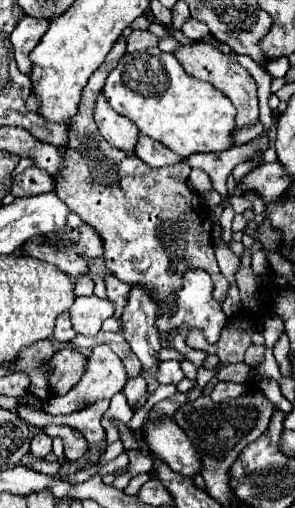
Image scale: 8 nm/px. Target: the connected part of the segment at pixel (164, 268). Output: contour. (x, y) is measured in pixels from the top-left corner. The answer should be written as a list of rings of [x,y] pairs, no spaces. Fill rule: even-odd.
[[[121,36],[113,50],[109,52],[109,58],[105,58],[105,62],[91,74],[83,96],[81,96],[81,104],[79,104],[79,112],[75,114],[71,128],[69,128],[69,146],[65,150],[65,170],[61,170],[61,174],[55,178],[55,190],[59,194],[59,198],[63,198],[67,202],[67,206],[71,208],[71,212],[75,212],[85,224],[89,224],[99,238],[103,240],[103,260],[105,266],[111,270],[113,276],[117,276],[121,282],[125,284],[133,284],[133,286],[143,286],[151,298],[155,298],[155,304],[159,306],[161,302],[169,302],[169,298],[173,298],[173,294],[181,288],[183,282],[183,274],[187,270],[207,270],[213,278],[213,286],[215,286],[215,298],[219,302],[225,302],[227,298],[227,290],[229,290],[229,282],[221,276],[219,272],[219,264],[213,252],[213,244],[211,244],[211,218],[207,214],[207,206],[201,200],[199,194],[195,194],[189,186],[187,186],[187,178],[191,172],[191,166],[187,162],[179,162],[179,164],[171,164],[165,168],[147,168],[143,164],[143,168],[137,170],[139,158],[131,156],[131,170],[123,170],[125,162],[129,160],[129,156],[117,148],[113,148],[109,142],[105,142],[105,138],[101,138],[101,132],[97,130],[95,118],[93,118],[93,110],[95,110],[95,100],[103,90],[105,78],[109,76],[109,72],[117,66],[119,58],[125,54],[125,38]]]

